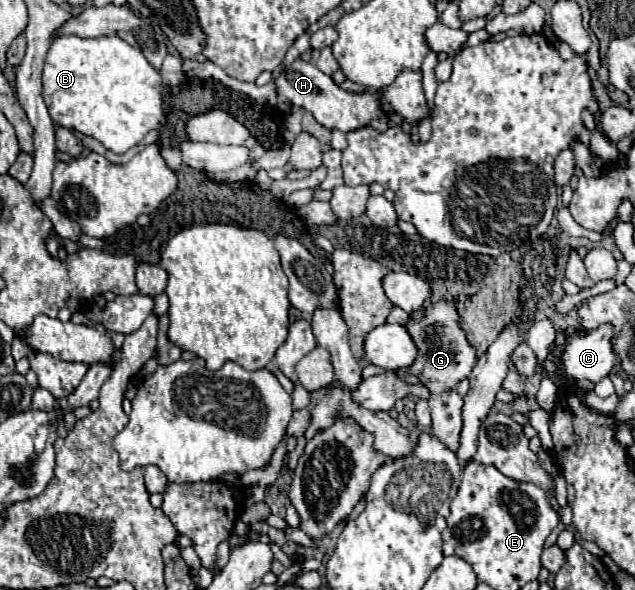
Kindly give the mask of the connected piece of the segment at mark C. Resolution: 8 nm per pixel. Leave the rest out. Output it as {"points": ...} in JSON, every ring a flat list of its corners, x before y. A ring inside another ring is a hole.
{"points":[[611,323,599,325,585,337,571,337,561,353,561,369,571,379,601,381,619,363,613,349,615,327]]}

